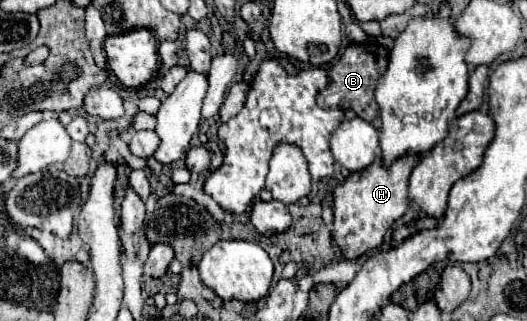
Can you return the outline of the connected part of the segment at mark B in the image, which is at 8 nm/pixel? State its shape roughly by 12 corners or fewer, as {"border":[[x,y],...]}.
{"border":[[350,44],[316,96],[320,108],[350,108],[372,122],[374,86],[390,52]]}

